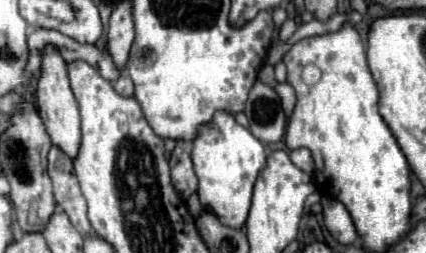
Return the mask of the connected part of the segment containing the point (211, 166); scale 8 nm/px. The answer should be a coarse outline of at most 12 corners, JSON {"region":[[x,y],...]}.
{"region":[[215,113],[193,141],[197,195],[241,229],[265,145]]}

